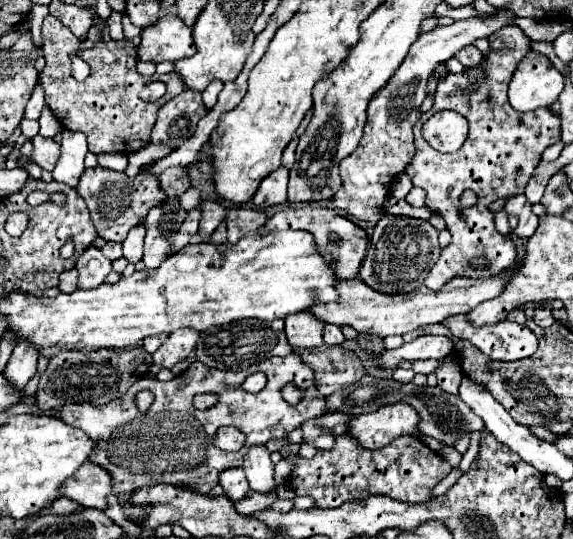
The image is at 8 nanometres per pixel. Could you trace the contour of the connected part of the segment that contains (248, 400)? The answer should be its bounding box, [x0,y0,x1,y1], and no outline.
[59,352,323,520]

